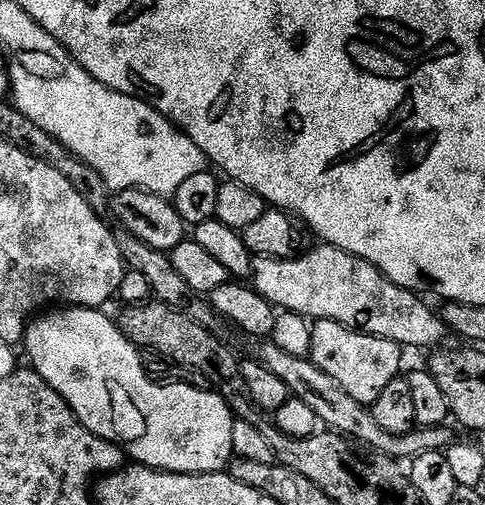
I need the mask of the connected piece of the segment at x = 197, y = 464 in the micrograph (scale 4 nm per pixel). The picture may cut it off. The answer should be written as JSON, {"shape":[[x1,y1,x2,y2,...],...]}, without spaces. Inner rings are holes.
{"shape":[[71,306,61,307,59,310,49,311,39,320,33,319,29,323,27,332,24,333,22,348,28,351,28,360,31,371,38,373,45,382,54,390,58,390,58,394,70,406,70,410,74,410,74,414,78,418,78,422,82,422,82,426,86,426,86,430,90,430,98,438,108,440,112,444,117,444,119,448,124,449,129,457,132,456,137,465,154,468,158,472,191,472,199,474,202,472,222,472,231,465,234,459,232,451,232,439,234,438,234,426,232,421,234,413,229,408,228,403,220,397,220,393,215,390,209,390,207,387,195,388,192,384,164,384,168,382,157,382,153,377,149,376,146,371,145,361,140,361,142,356,141,349,131,344,120,332,117,321,112,320,108,316,103,316,103,311,95,308,74,308]]}

